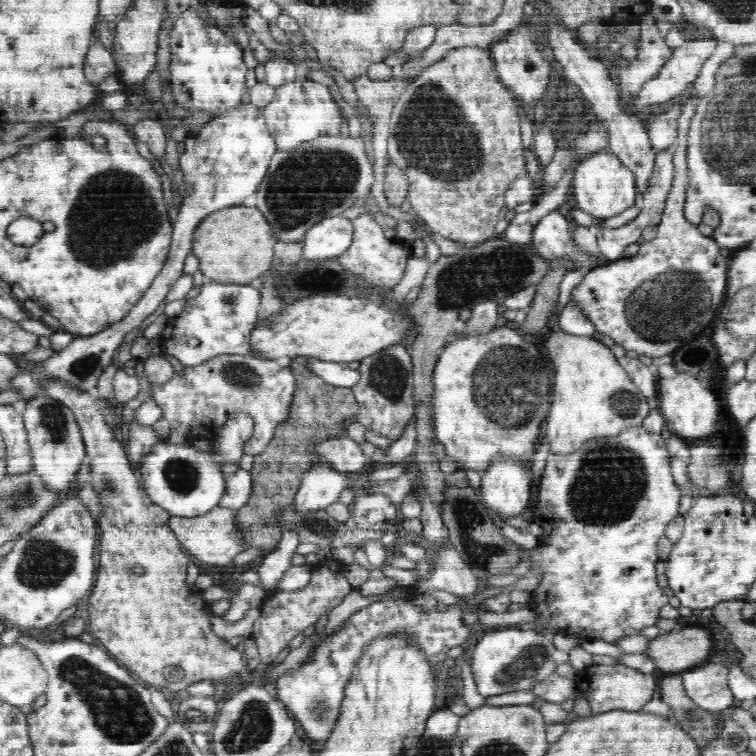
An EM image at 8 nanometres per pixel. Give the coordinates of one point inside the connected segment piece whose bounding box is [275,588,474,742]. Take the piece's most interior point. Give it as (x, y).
(312, 693)

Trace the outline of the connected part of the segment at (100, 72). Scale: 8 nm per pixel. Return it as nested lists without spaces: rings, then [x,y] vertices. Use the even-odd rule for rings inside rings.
[[[95,35],[84,59],[84,74],[87,75],[88,82],[92,82],[97,87],[115,72],[116,63],[113,53],[110,53]]]

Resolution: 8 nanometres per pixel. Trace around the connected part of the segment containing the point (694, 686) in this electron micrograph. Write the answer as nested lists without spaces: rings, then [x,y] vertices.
[[[708,663],[681,673],[687,695],[702,709],[718,713],[730,709],[734,695],[728,687],[728,665]]]

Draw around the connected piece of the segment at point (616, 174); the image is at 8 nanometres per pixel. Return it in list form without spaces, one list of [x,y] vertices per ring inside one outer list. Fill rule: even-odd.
[[[602,150],[580,161],[574,170],[574,198],[578,208],[600,219],[612,218],[630,208],[639,197],[636,177],[617,156],[609,150]]]

